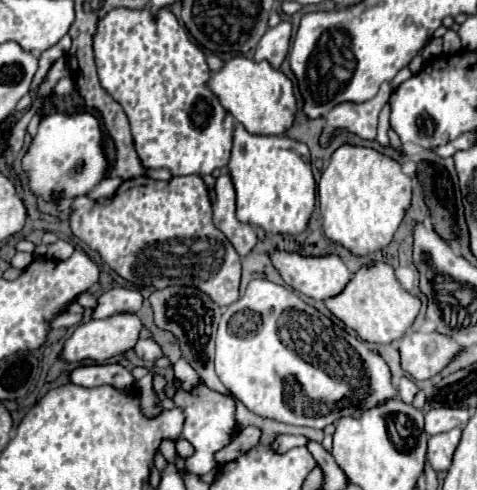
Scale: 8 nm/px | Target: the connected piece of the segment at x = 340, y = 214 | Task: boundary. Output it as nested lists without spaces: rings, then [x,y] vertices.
[[[344,144],[332,154],[330,164],[322,172],[322,178],[318,182],[318,200],[320,200],[322,220],[324,220],[324,234],[332,242],[350,250],[354,256],[366,256],[366,254],[374,254],[374,252],[382,250],[384,246],[388,246],[392,242],[394,232],[398,230],[400,222],[404,220],[406,210],[410,208],[412,182],[402,172],[400,164],[394,158],[390,158],[378,150],[372,150],[372,148]]]

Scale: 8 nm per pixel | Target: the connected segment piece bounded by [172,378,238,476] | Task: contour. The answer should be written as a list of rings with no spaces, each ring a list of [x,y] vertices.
[[[174,378],[174,394],[172,394],[174,406],[184,410],[184,432],[182,436],[192,444],[194,452],[188,456],[186,470],[192,474],[206,474],[214,468],[214,454],[220,450],[220,446],[228,446],[234,438],[234,430],[238,430],[236,422],[236,402],[230,394],[220,394],[216,390],[210,390],[206,384],[196,384],[192,390],[182,390],[180,380]]]

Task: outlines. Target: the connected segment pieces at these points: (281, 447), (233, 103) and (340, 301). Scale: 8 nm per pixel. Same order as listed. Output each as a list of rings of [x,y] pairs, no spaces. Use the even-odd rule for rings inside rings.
[[[282,434],[274,440],[272,448],[282,454],[282,452],[288,452],[290,448],[294,448],[294,446],[306,446],[306,444],[308,444],[306,436],[286,436],[286,434]]]
[[[236,56],[218,72],[212,72],[208,78],[208,88],[216,94],[220,104],[236,122],[240,122],[250,134],[284,134],[296,114],[296,98],[292,82],[280,72],[274,70],[268,62],[254,62],[246,56]]]
[[[376,262],[374,266],[362,266],[338,296],[326,300],[326,308],[346,326],[356,330],[362,340],[378,344],[392,344],[400,340],[416,320],[420,306],[420,298],[404,290],[394,276],[394,268],[384,262]]]

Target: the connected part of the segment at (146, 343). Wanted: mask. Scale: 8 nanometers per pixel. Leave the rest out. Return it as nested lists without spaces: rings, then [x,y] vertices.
[[[138,340],[134,352],[136,352],[142,360],[146,360],[146,362],[156,362],[158,358],[164,356],[160,344],[156,344],[154,340]]]

